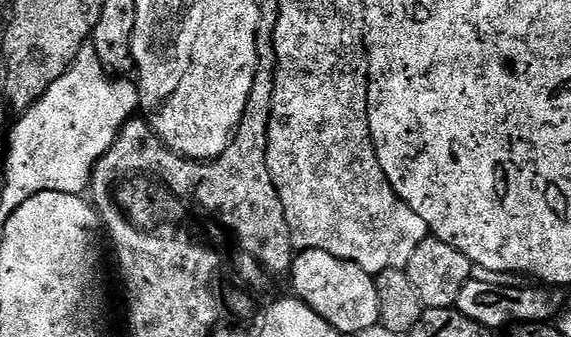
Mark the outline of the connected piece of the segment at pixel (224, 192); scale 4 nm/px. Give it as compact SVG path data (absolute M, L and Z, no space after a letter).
M270 35L268 59L256 62L254 87L246 103L244 117L236 129L236 136L220 157L213 157L211 161L181 157L169 150L147 120L129 119L120 129L115 143L104 152L102 159L96 161L91 188L104 193L107 189L115 190L121 179L151 175L172 188L181 198L196 197L197 203L206 212L213 213L236 236L237 243L244 248L243 252L255 257L267 272L269 269L272 273L287 274L294 260L290 223L286 223L286 211L268 166L268 132L275 87L276 35Z

